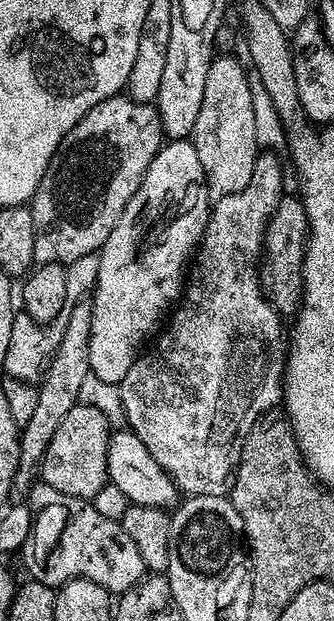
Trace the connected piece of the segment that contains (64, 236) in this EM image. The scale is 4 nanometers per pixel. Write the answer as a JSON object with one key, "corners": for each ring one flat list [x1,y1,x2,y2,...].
{"corners":[[126,93,108,97,100,101,100,105,92,105,92,109,88,109,88,113,84,113,78,124,62,138,62,144,56,149,28,204,36,233,35,264,69,265,85,254,101,251,104,241,108,241,108,233,112,233,116,221,120,221,120,213,124,213,128,201,132,201,148,165,152,165,163,145,162,122,157,106,137,103]]}

